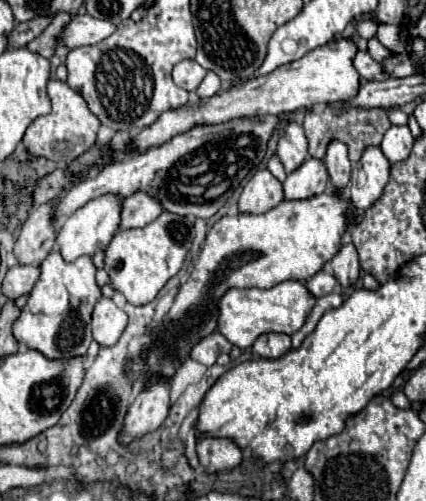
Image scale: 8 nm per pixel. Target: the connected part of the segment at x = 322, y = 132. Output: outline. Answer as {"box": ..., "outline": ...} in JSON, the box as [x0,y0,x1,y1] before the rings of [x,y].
{"box":[303,105,391,163],"outline":[[[323,105],[323,107],[315,107],[313,111],[309,111],[305,115],[305,121],[303,121],[303,129],[305,129],[305,137],[309,141],[309,155],[315,157],[315,159],[321,159],[325,157],[325,151],[327,151],[327,145],[337,139],[341,143],[347,145],[349,149],[349,159],[351,163],[357,163],[363,155],[363,151],[371,145],[379,145],[385,131],[391,127],[391,121],[387,117],[387,109],[375,109],[375,111],[355,111],[353,107],[347,109],[343,115],[335,115],[331,111],[331,105]]]}

